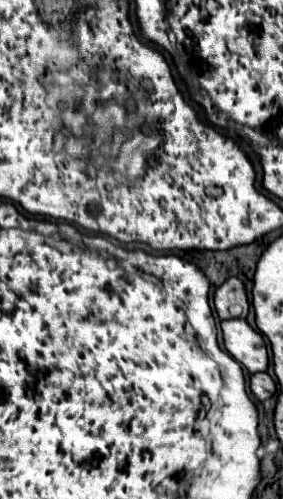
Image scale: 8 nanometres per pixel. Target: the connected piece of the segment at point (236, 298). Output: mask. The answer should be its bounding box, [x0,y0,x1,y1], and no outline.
[214,277,248,319]

